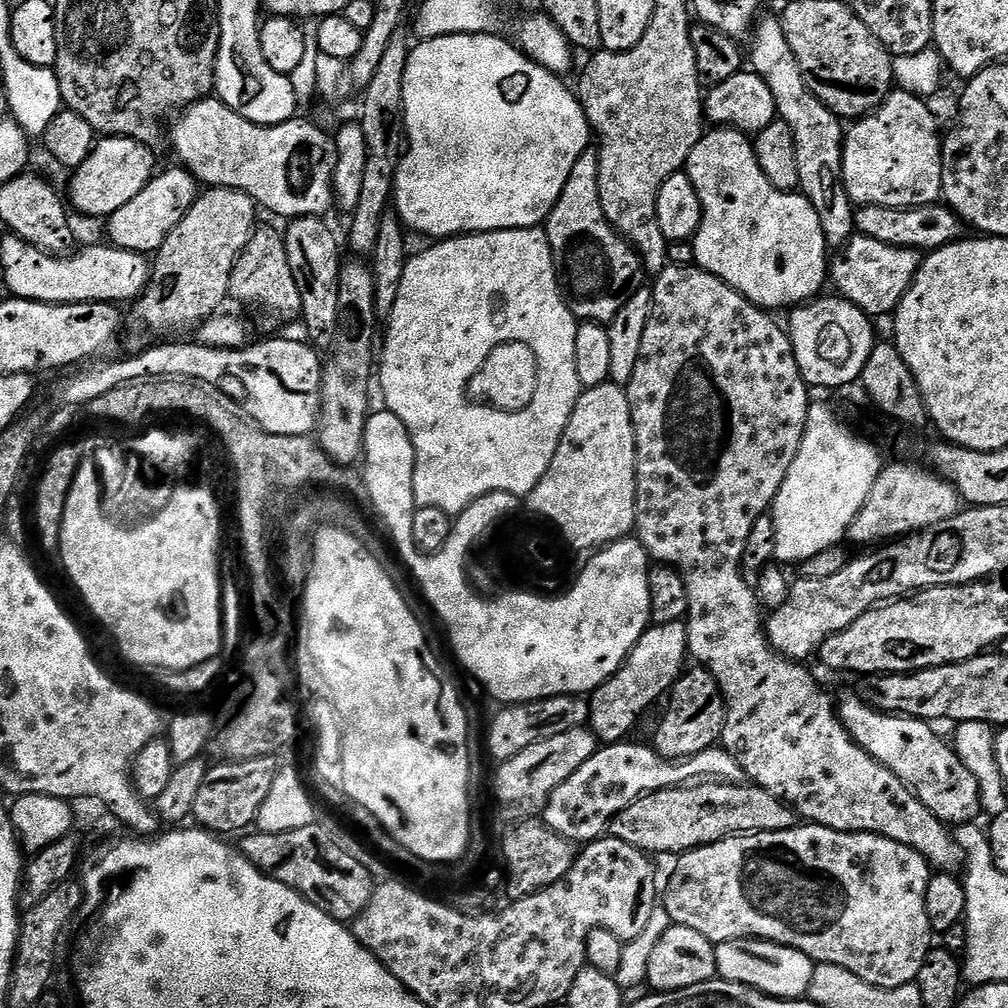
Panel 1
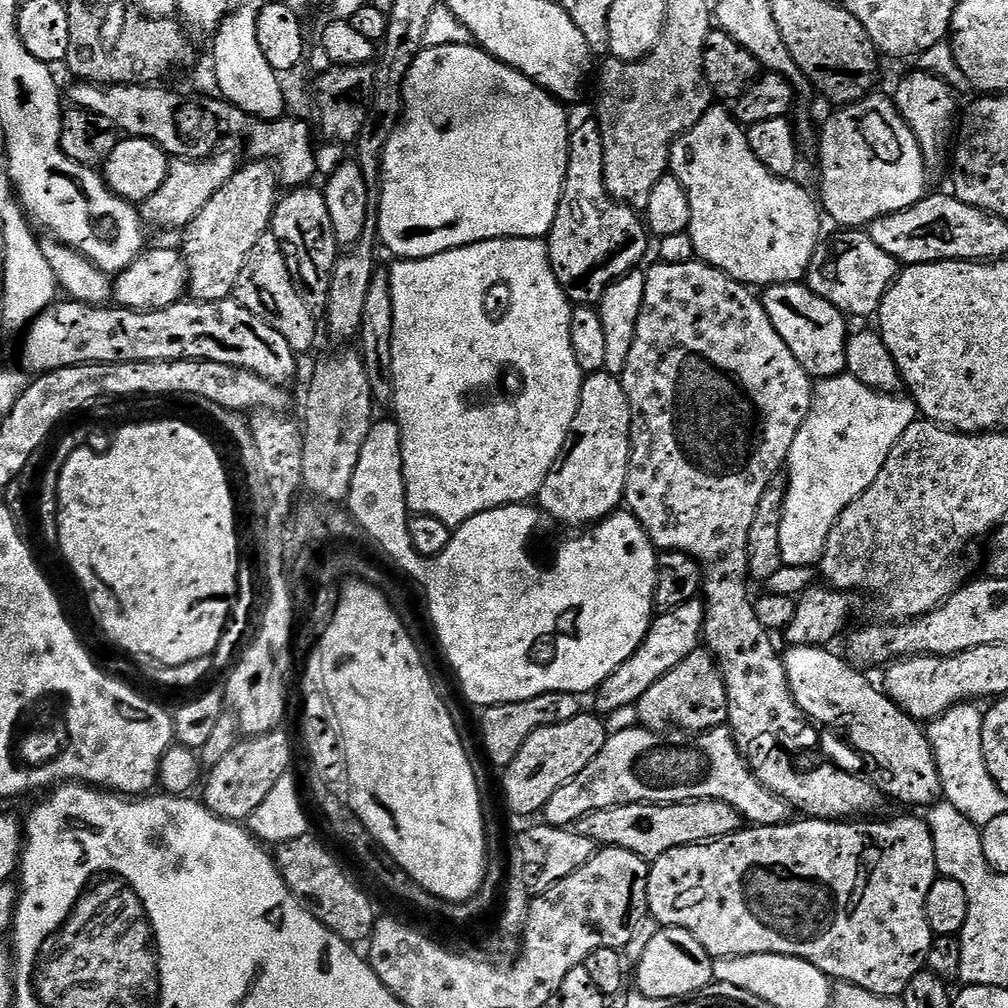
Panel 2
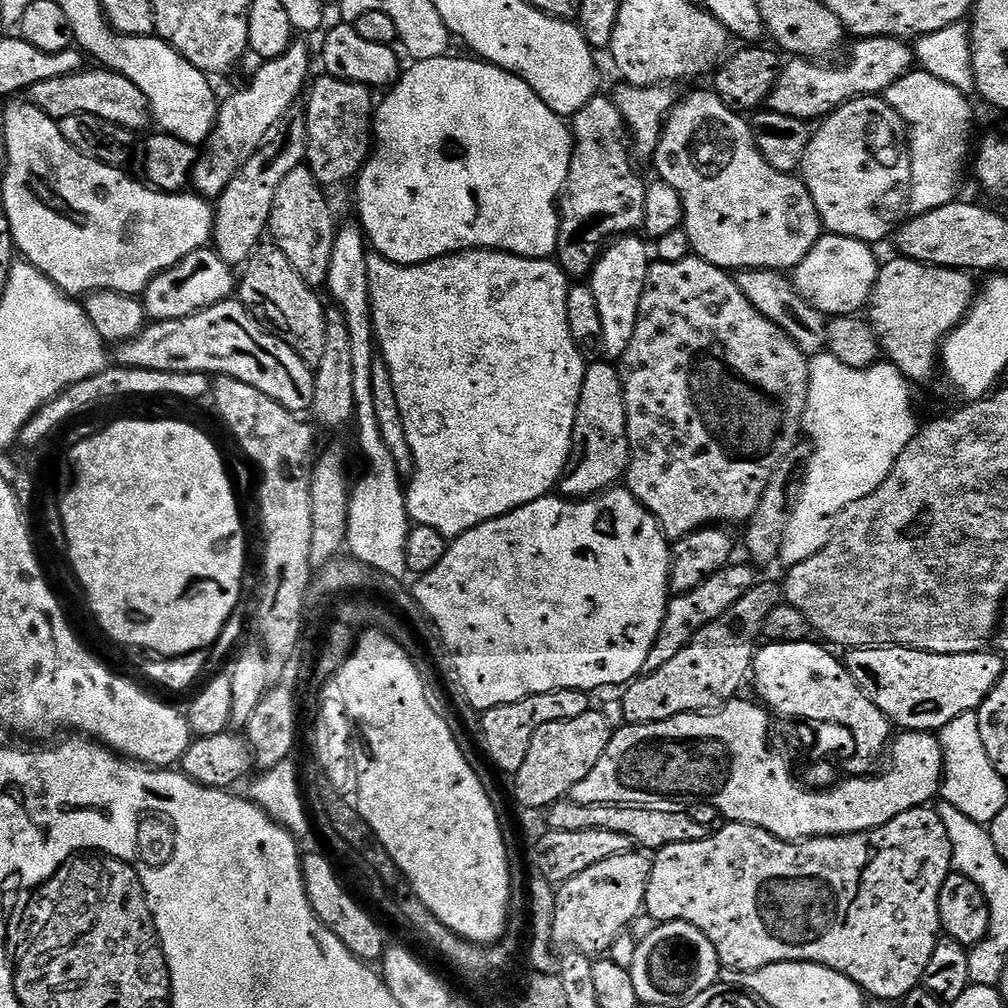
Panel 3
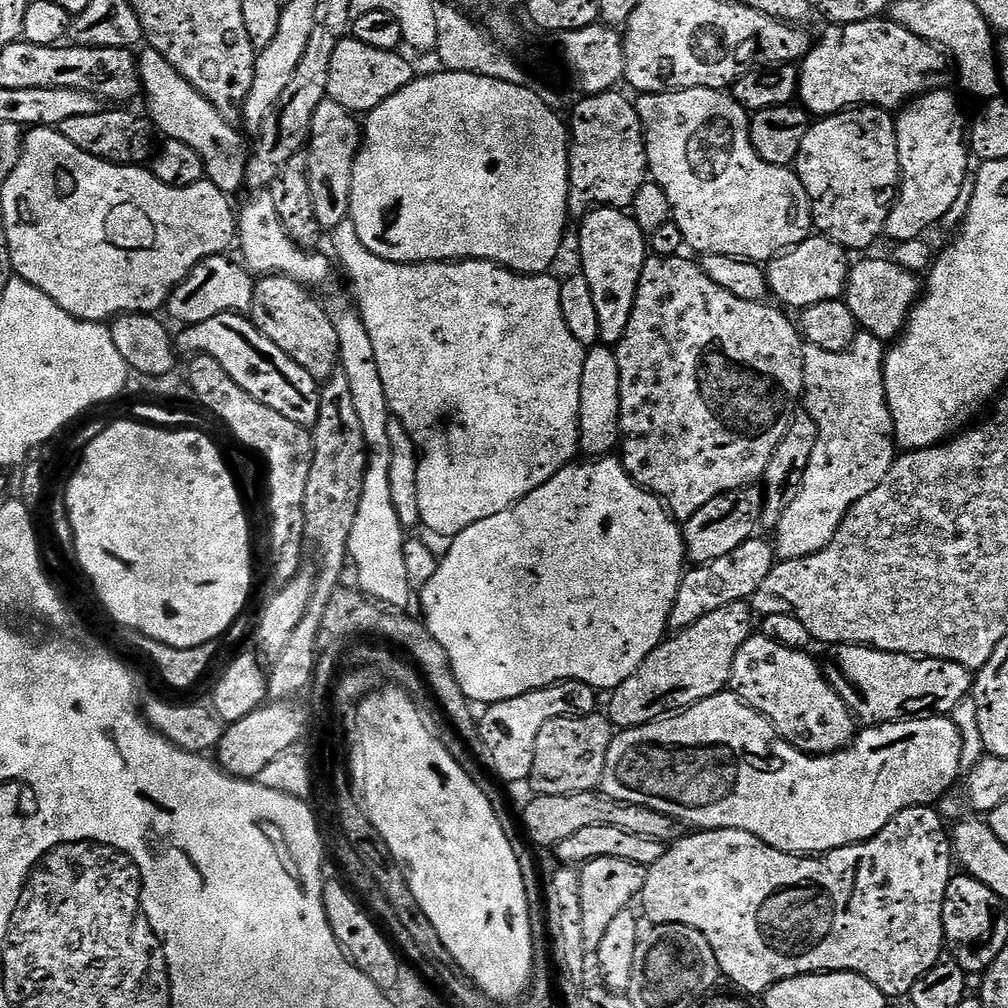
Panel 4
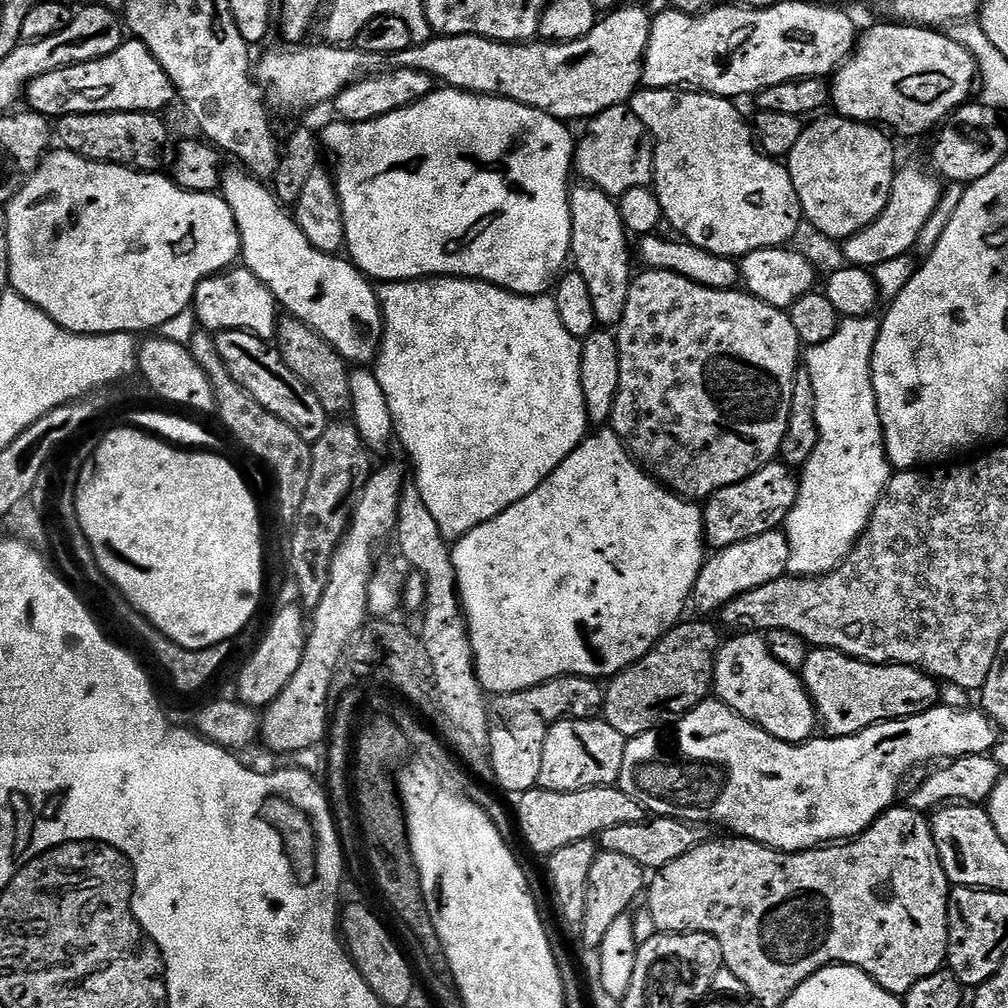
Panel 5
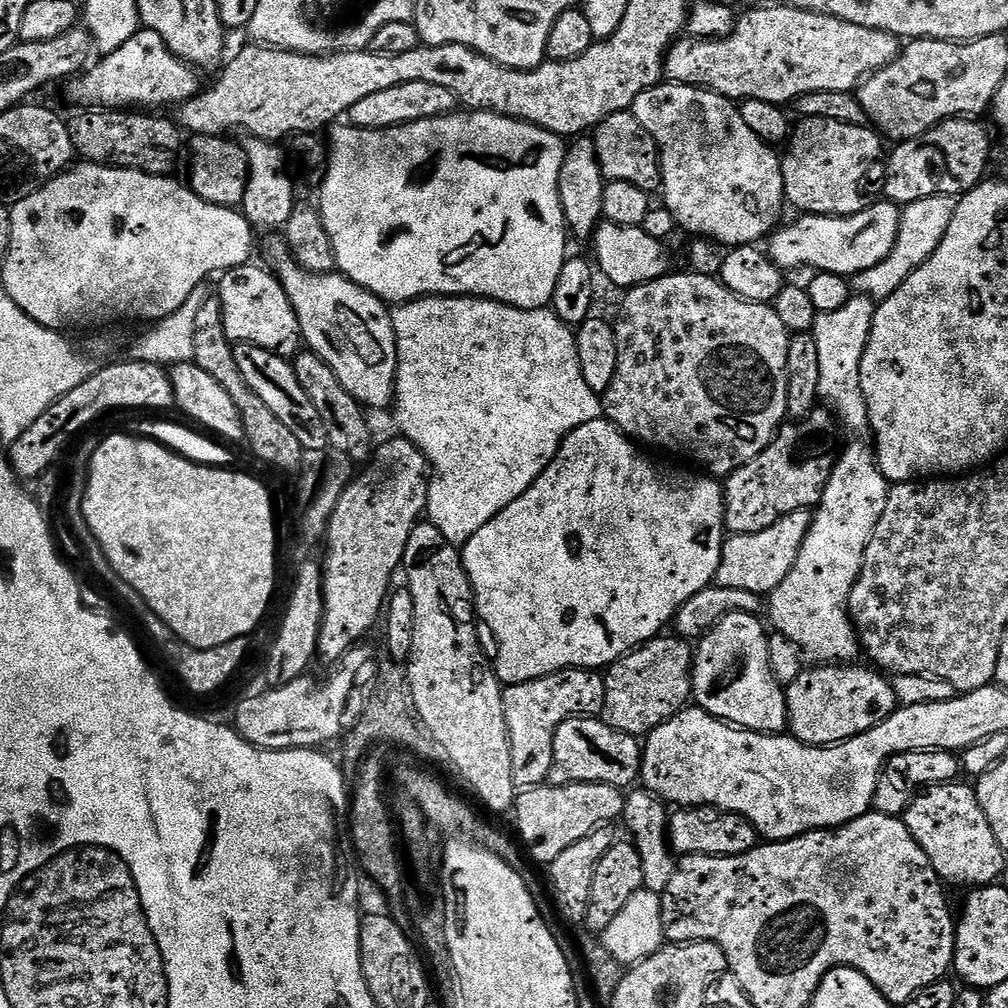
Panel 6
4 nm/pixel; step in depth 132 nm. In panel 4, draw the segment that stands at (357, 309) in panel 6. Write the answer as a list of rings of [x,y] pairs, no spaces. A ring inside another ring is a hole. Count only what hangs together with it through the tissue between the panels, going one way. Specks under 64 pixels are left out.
[[[145,47],[138,56],[140,66],[140,83],[142,85],[143,95],[148,95],[147,115],[150,117],[153,125],[157,129],[160,128],[163,134],[169,140],[177,140],[186,146],[190,146],[190,150],[194,150],[202,158],[204,163],[204,175],[210,183],[218,186],[218,190],[222,190],[225,194],[233,194],[239,188],[245,187],[244,182],[244,166],[246,163],[246,148],[240,145],[240,136],[231,128],[229,121],[214,106],[210,106],[210,102],[206,102],[206,98],[202,98],[202,94],[198,94],[198,90],[194,90],[194,86],[190,86],[190,82],[186,82],[186,78],[182,78],[178,74],[178,70],[174,70],[174,66],[170,66],[170,62],[166,62],[166,58],[162,58],[162,54],[158,54],[153,48]],[[260,190],[244,204],[244,209],[238,212],[238,248],[240,244],[240,252],[244,255],[243,263],[247,265],[253,273],[271,274],[274,276],[283,276],[289,280],[295,280],[301,286],[313,286],[312,284],[324,284],[328,280],[328,275],[332,272],[333,261],[327,260],[324,256],[319,256],[319,251],[300,248],[291,240],[280,221],[279,215],[274,208],[274,201],[268,190]]]

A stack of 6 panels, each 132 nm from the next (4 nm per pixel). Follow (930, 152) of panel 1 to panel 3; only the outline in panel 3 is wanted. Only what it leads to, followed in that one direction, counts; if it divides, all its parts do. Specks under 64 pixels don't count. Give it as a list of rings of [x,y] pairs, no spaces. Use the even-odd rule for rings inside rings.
[[[860,96],[856,100],[850,100],[843,104],[842,107],[837,108],[830,116],[824,117],[819,121],[820,128],[811,133],[808,145],[806,146],[806,154],[804,160],[800,164],[799,175],[802,177],[806,190],[810,194],[810,198],[814,202],[816,212],[820,215],[820,223],[833,236],[845,236],[846,238],[854,238],[860,240],[864,244],[871,244],[873,246],[879,245],[879,240],[884,240],[893,235],[894,229],[901,223],[902,217],[906,212],[906,205],[908,203],[908,187],[910,187],[910,154],[908,153],[908,138],[906,135],[906,125],[903,118],[896,113],[887,99],[880,96]]]

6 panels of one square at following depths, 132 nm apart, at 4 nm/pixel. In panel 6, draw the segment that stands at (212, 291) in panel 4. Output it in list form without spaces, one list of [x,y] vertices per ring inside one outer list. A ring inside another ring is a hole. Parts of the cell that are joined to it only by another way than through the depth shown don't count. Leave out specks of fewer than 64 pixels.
[[[249,262],[231,268],[219,277],[218,299],[222,306],[224,329],[236,344],[262,346],[274,354],[292,358],[297,355],[302,344],[300,323],[280,279],[267,267],[264,268],[259,268],[256,262]]]

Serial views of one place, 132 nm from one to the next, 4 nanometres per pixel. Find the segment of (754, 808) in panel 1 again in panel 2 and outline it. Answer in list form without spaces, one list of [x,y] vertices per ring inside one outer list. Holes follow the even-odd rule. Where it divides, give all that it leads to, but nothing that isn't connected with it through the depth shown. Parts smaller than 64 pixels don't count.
[[[688,800],[684,804],[623,804],[610,806],[606,810],[594,810],[574,825],[574,831],[582,834],[582,838],[590,838],[598,846],[630,850],[630,854],[638,854],[642,859],[651,862],[666,854],[666,850],[691,844],[706,844],[709,840],[720,840],[724,836],[740,831],[741,827],[742,817],[738,810],[734,810],[734,806],[721,800]]]

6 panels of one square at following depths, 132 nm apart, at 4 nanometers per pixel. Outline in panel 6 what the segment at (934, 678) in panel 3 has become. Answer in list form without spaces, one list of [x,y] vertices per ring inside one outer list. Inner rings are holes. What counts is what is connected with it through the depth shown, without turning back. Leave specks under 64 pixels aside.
[[[824,662],[819,666],[805,667],[794,682],[787,685],[788,726],[787,731],[801,740],[803,744],[812,744],[815,748],[827,748],[878,726],[888,715],[896,711],[898,701],[893,681],[881,674],[875,667],[859,668],[856,662]]]

